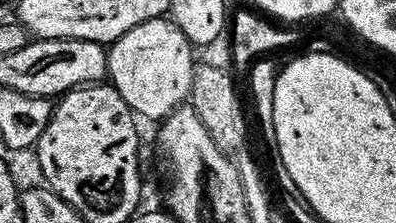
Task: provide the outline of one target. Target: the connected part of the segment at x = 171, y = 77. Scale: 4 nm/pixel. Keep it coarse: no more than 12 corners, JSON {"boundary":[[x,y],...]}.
{"boundary":[[164,17],[119,36],[108,81],[142,119],[189,97],[194,47]]}

